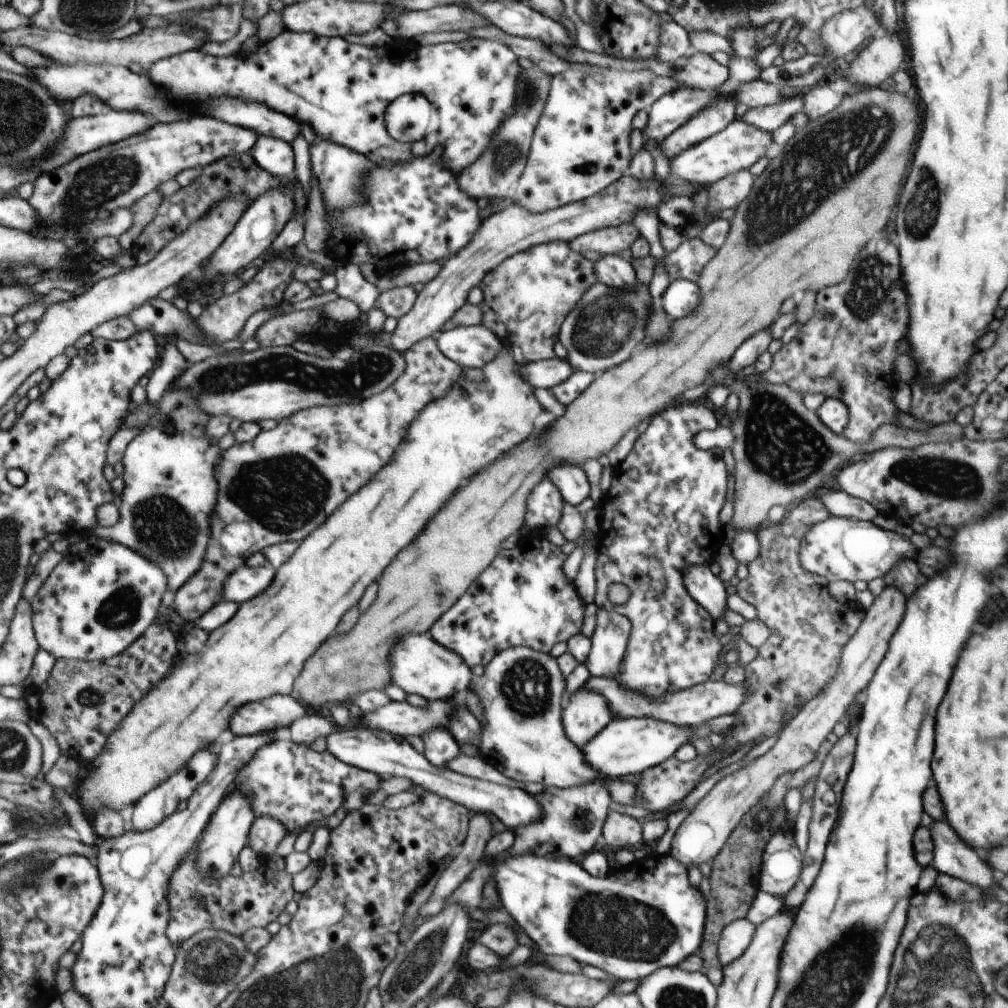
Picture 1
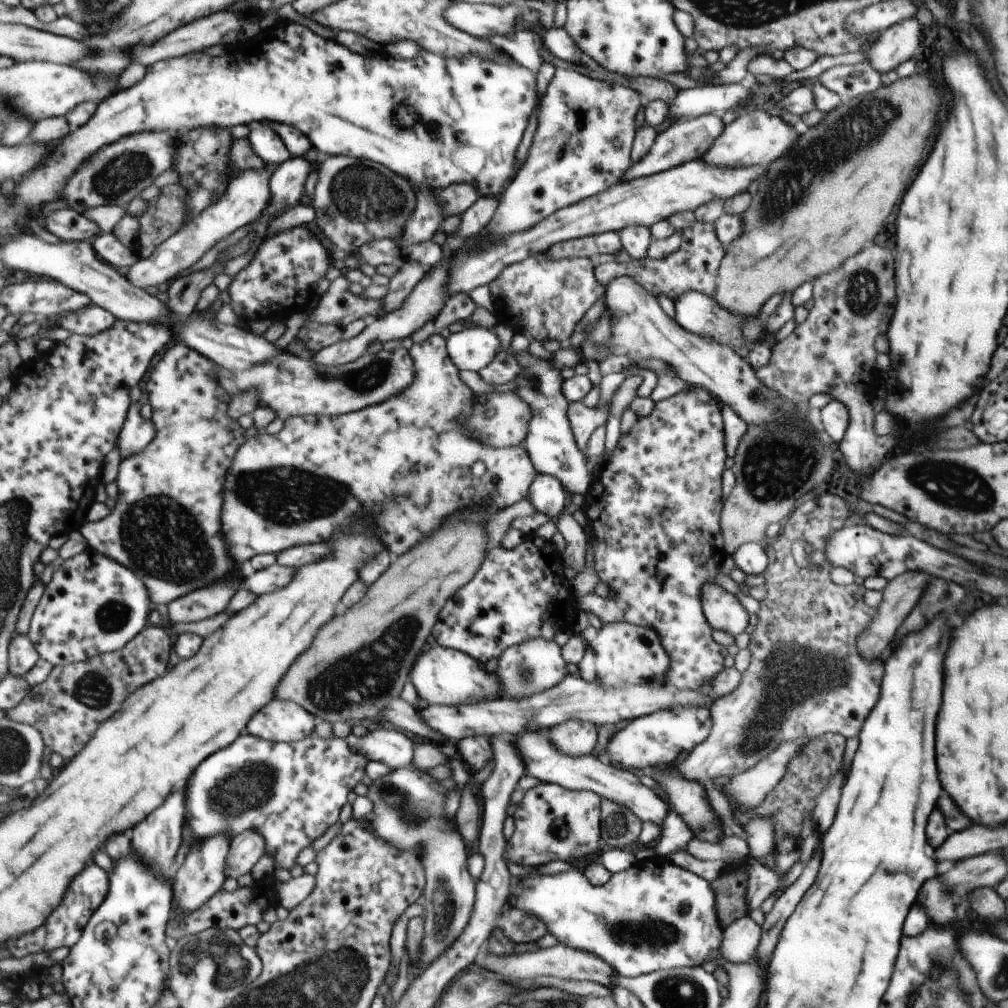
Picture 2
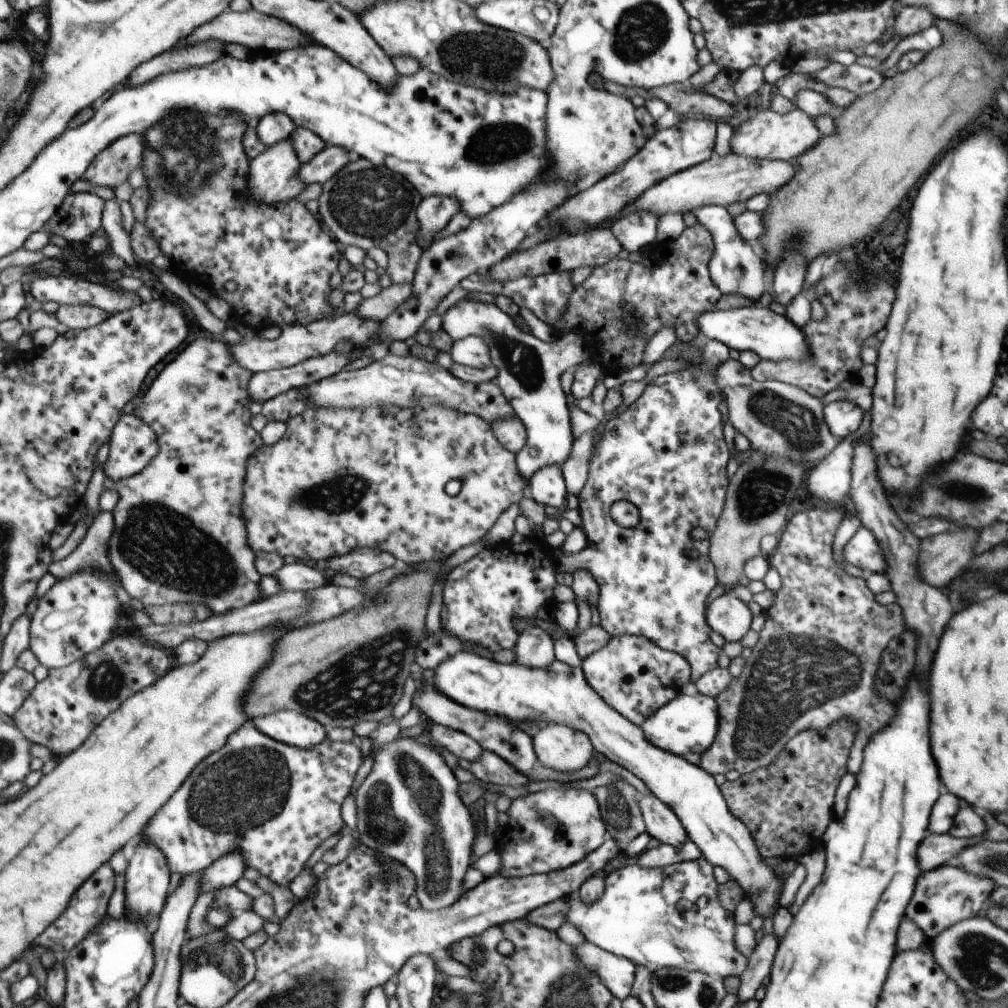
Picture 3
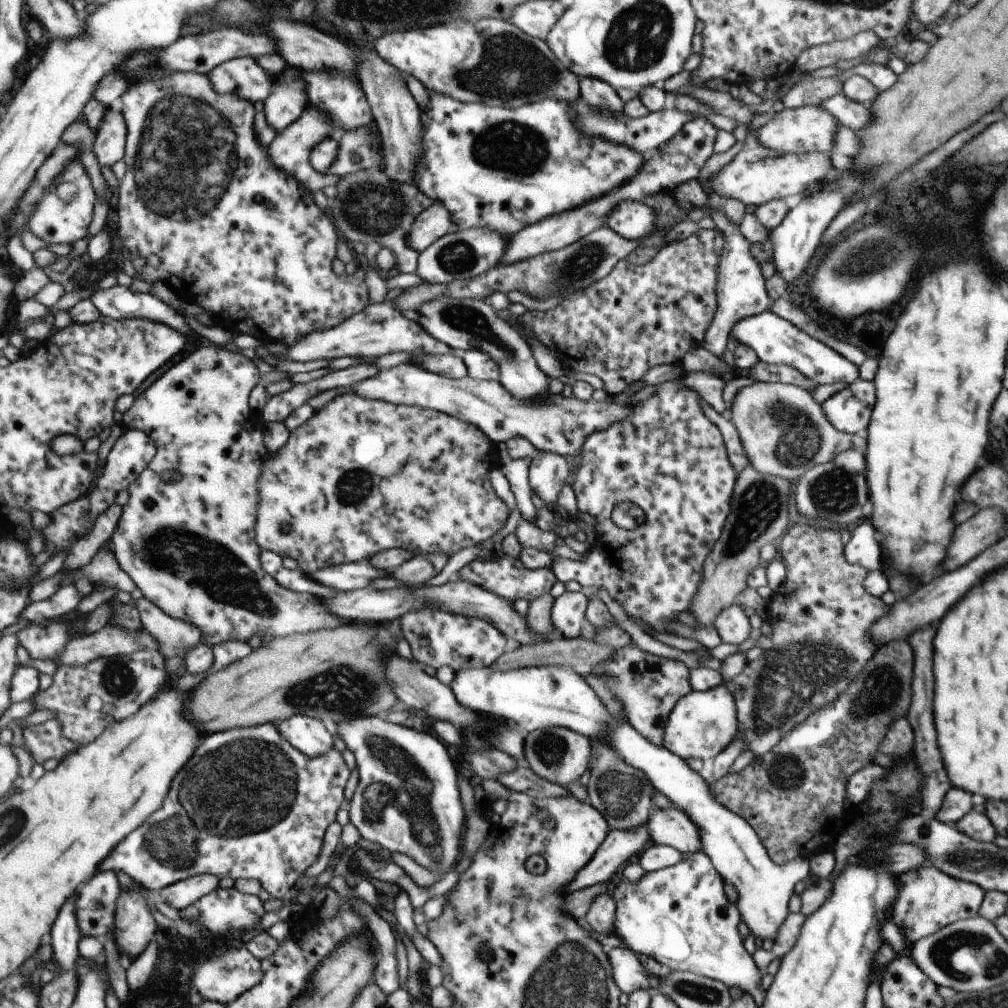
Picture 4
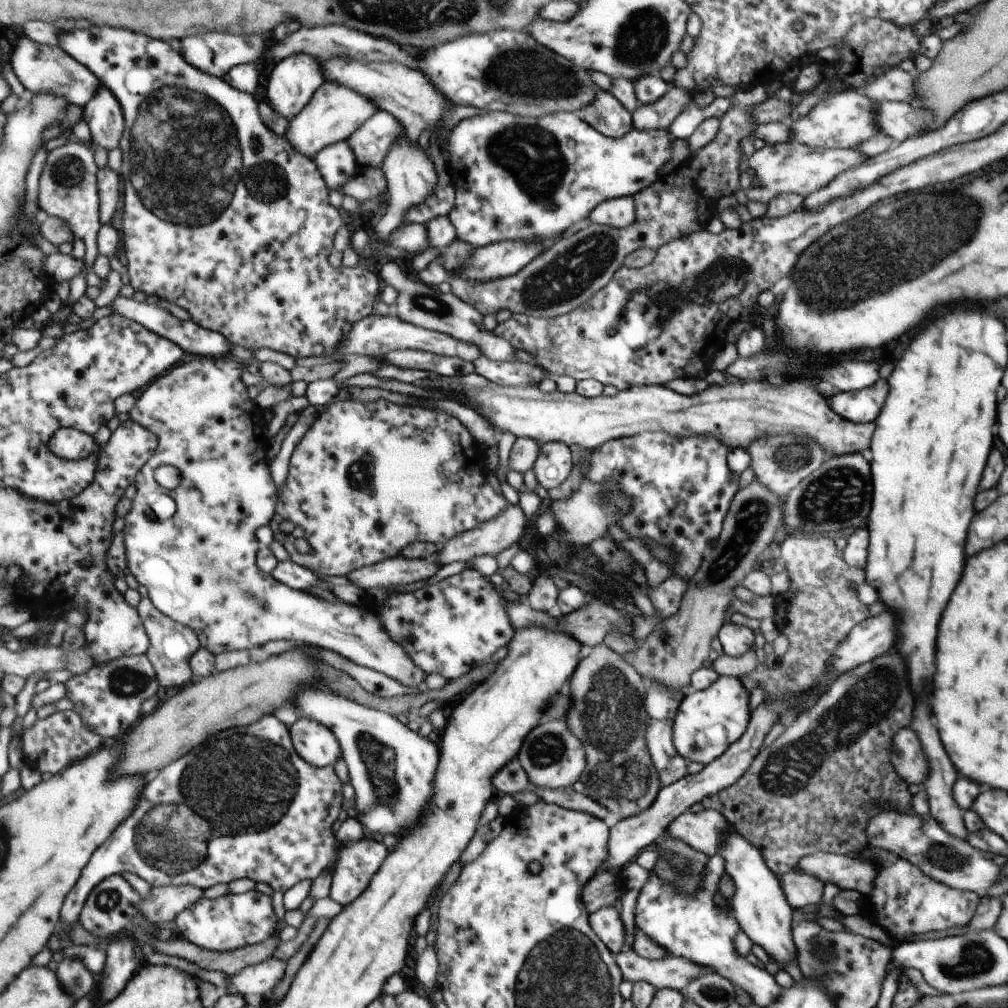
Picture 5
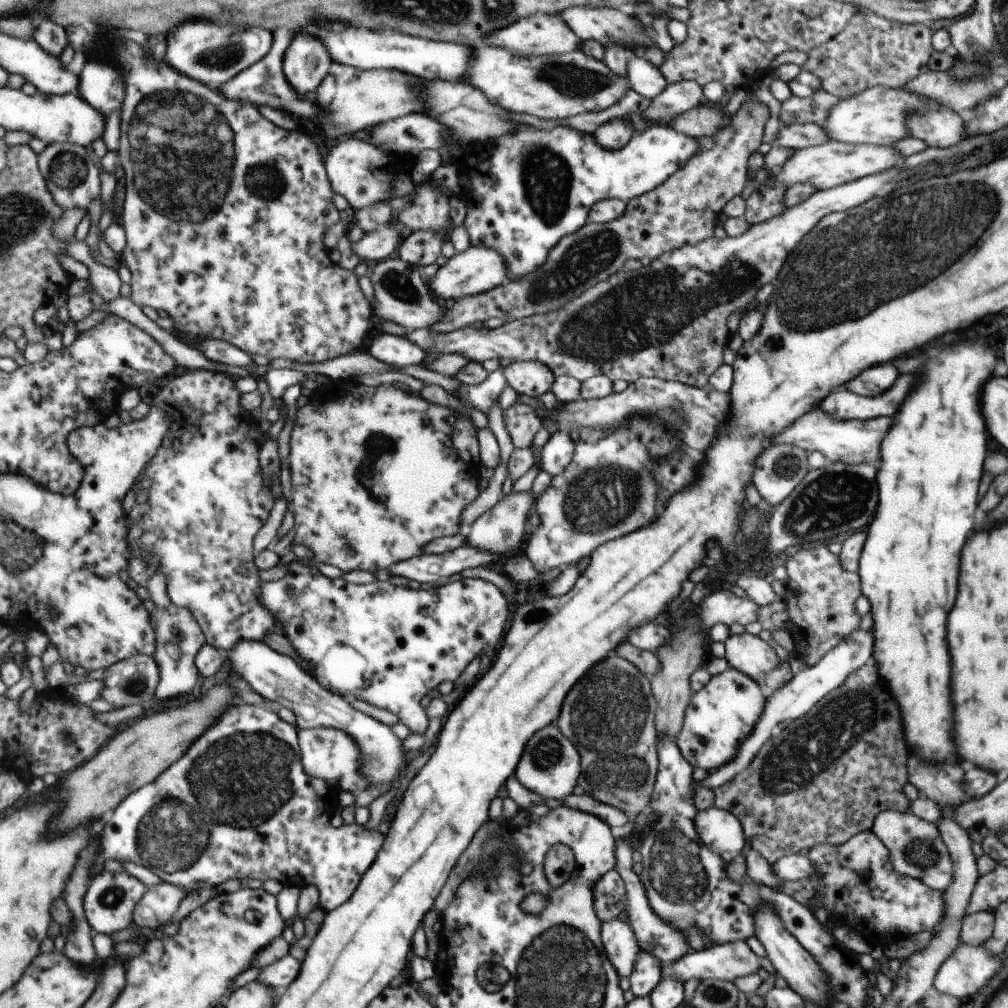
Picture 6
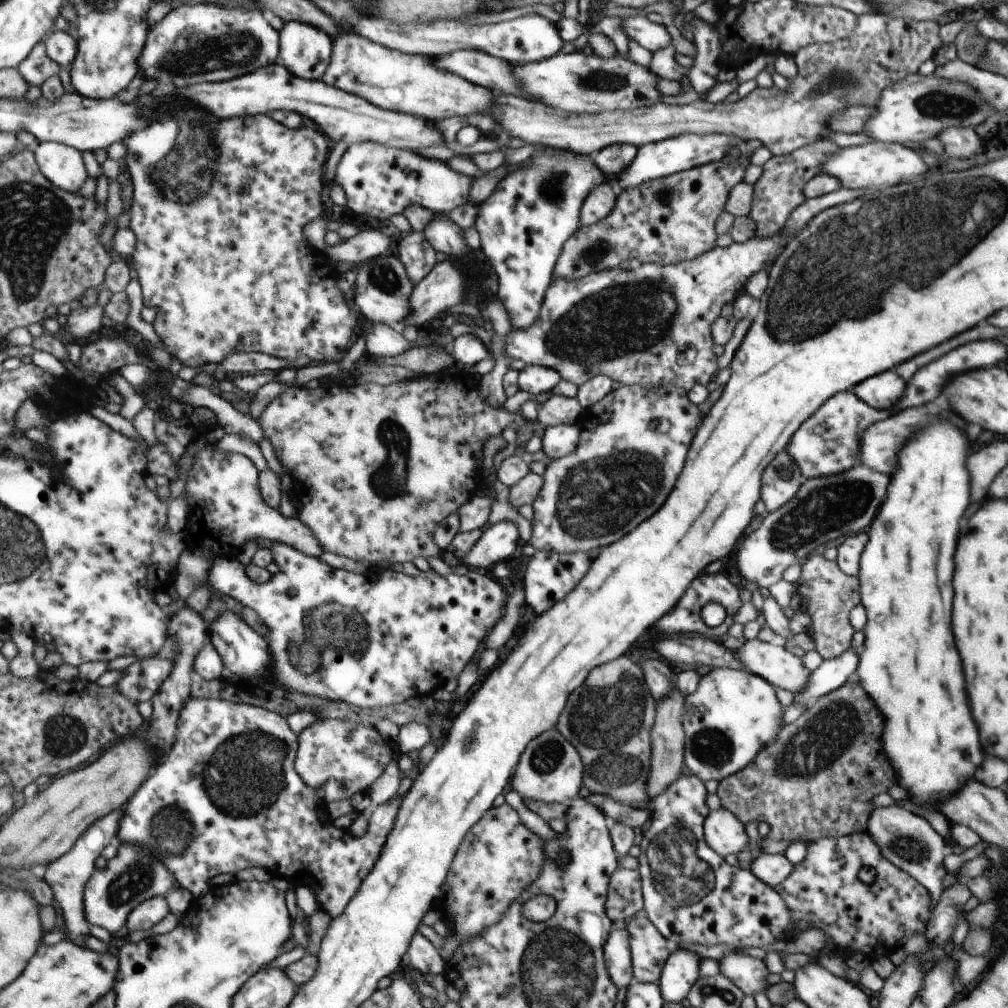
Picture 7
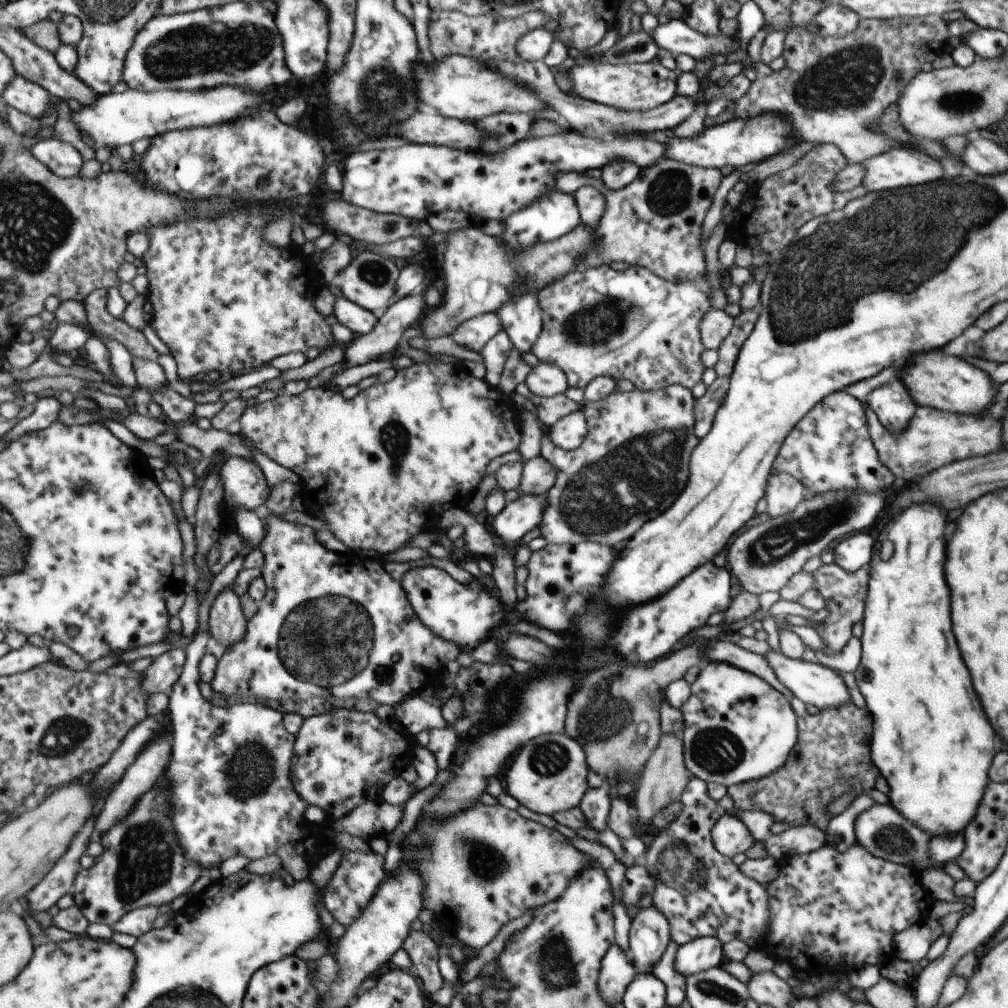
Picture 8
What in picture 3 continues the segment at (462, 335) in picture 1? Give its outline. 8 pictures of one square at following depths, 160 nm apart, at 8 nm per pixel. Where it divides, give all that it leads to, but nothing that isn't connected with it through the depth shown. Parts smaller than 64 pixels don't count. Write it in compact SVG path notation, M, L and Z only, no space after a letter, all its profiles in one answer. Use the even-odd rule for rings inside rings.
M465 336L461 340L453 340L447 354L451 356L453 363L478 370L492 364L487 342L483 342L483 338L479 336Z

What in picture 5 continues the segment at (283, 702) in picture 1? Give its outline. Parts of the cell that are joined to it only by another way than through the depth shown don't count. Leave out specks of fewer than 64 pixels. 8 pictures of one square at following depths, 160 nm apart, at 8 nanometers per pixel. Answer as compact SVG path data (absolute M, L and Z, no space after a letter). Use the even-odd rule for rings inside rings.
M299 718L289 728L294 747L307 763L316 767L333 766L344 752L333 729L323 723Z

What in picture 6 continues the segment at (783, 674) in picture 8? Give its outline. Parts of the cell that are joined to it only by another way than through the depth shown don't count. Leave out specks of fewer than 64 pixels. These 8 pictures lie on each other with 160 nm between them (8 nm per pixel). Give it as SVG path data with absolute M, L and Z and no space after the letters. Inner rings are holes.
M746 632L729 635L724 641L724 659L730 667L752 676L753 680L761 680L767 672L779 664L775 651L757 635Z

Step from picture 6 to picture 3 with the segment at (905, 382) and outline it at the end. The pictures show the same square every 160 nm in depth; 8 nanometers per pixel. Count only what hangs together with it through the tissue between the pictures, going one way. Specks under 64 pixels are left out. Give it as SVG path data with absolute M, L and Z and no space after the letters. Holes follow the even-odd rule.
M847 400L831 401L822 408L822 416L829 433L837 439L853 434L863 420L862 409Z

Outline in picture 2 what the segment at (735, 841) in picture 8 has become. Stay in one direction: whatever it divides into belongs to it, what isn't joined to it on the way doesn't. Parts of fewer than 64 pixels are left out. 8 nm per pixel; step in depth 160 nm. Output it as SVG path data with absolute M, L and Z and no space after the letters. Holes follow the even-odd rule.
M542 729L525 734L521 738L515 738L515 746L519 748L523 756L526 775L538 778L543 783L553 783L572 791L596 792L603 799L612 800L630 809L640 821L649 821L661 828L662 820L668 815L666 802L660 796L655 795L653 790L639 783L638 778L631 771L616 769L604 759L594 758L591 755L567 756L551 742L546 730Z

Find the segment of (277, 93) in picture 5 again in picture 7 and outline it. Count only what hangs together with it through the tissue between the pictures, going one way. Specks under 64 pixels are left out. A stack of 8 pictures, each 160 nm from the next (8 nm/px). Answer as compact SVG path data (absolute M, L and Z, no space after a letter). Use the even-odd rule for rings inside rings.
M287 22L279 34L279 61L295 76L309 80L321 79L332 61L332 36L305 22Z

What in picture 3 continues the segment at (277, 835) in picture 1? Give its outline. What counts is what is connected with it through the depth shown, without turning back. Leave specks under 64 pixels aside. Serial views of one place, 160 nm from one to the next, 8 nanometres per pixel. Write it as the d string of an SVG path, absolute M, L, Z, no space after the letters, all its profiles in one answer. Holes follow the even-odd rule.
M239 851L224 856L204 870L204 883L200 892L213 892L237 884L246 868L246 857Z

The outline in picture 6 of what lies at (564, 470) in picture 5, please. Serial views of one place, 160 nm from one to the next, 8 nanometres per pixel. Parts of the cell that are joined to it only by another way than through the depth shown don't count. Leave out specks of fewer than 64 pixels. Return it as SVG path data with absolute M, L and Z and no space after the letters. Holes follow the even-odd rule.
M563 430L550 433L547 441L540 449L537 459L539 468L550 476L559 474L570 463L573 456L574 442Z

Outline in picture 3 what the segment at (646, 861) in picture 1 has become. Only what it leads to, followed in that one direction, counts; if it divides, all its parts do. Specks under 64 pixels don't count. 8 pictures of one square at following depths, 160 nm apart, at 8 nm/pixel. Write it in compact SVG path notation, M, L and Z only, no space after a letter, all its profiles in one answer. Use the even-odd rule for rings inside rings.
M701 857L671 865L641 868L637 864L613 870L604 878L603 894L599 900L587 904L575 895L566 898L567 922L577 927L585 943L591 943L615 956L627 958L635 968L643 966L649 972L662 967L700 971L717 978L739 977L746 971L745 956L733 946L733 920L725 914L718 902L718 884L713 878L712 866Z

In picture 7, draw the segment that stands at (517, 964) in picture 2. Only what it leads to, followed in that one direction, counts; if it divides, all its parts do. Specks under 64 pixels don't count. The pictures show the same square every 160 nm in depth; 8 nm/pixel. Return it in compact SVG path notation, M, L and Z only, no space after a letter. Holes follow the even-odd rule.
M733 952L718 961L719 973L729 977L744 995L753 997L757 992L765 993L767 987L771 986L767 982L768 972L762 960Z

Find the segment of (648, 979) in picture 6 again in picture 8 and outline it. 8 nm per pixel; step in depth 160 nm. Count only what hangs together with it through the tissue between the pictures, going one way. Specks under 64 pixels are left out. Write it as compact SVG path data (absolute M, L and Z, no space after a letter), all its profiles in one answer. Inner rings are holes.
M652 904L631 912L630 917L628 950L632 957L632 964L637 967L638 972L651 973L650 970L654 962L659 960L670 939L668 920L664 917L664 914L658 911Z

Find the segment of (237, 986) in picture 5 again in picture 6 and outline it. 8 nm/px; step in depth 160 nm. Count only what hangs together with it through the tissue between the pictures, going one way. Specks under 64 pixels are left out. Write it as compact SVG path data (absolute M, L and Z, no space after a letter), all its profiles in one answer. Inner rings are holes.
M295 955L284 956L275 964L266 966L257 977L257 981L261 981L267 986L277 988L277 992L285 992L301 974L301 962L295 958Z

